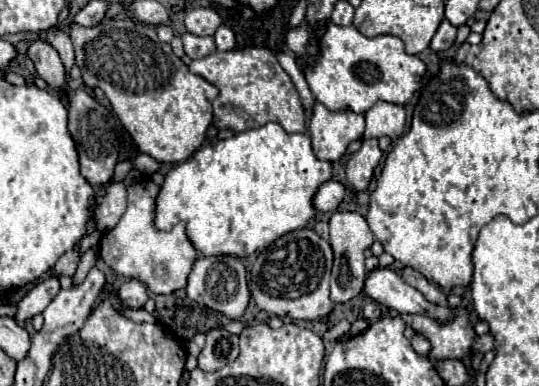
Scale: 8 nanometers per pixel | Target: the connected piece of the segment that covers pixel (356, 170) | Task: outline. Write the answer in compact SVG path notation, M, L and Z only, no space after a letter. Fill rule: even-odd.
M362 140L362 146L356 154L352 154L352 158L348 160L346 166L346 178L350 182L350 186L360 192L366 190L372 176L374 176L374 168L378 166L382 158L382 150L378 148L378 140Z

